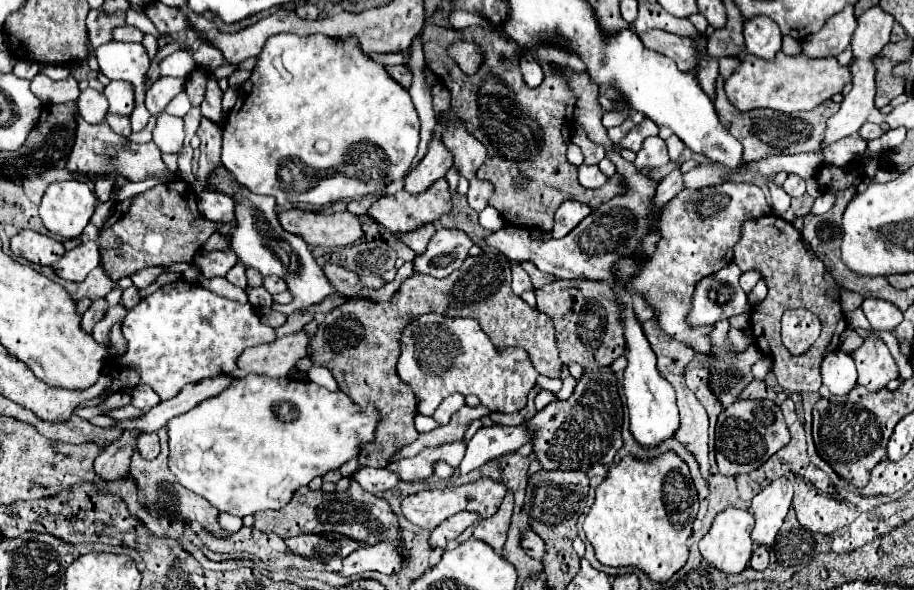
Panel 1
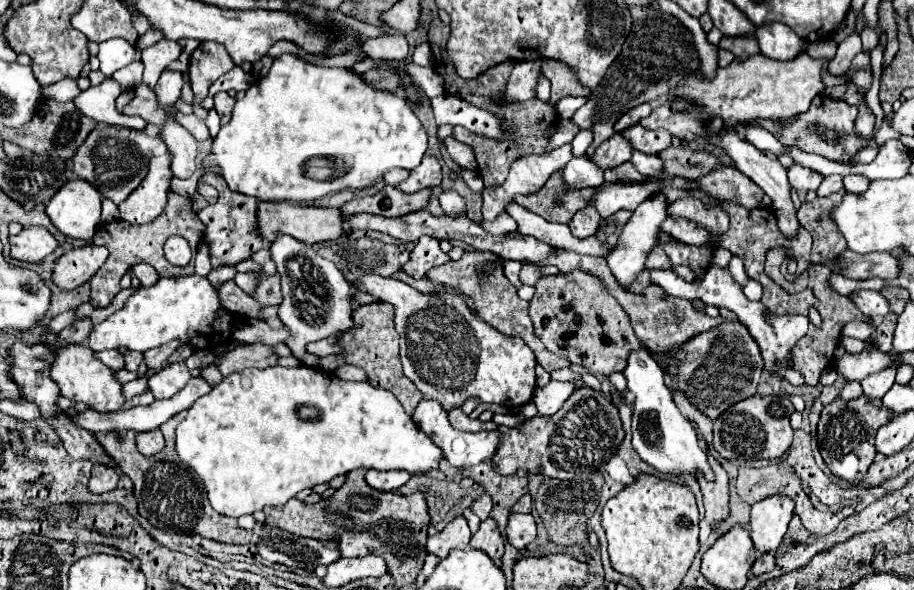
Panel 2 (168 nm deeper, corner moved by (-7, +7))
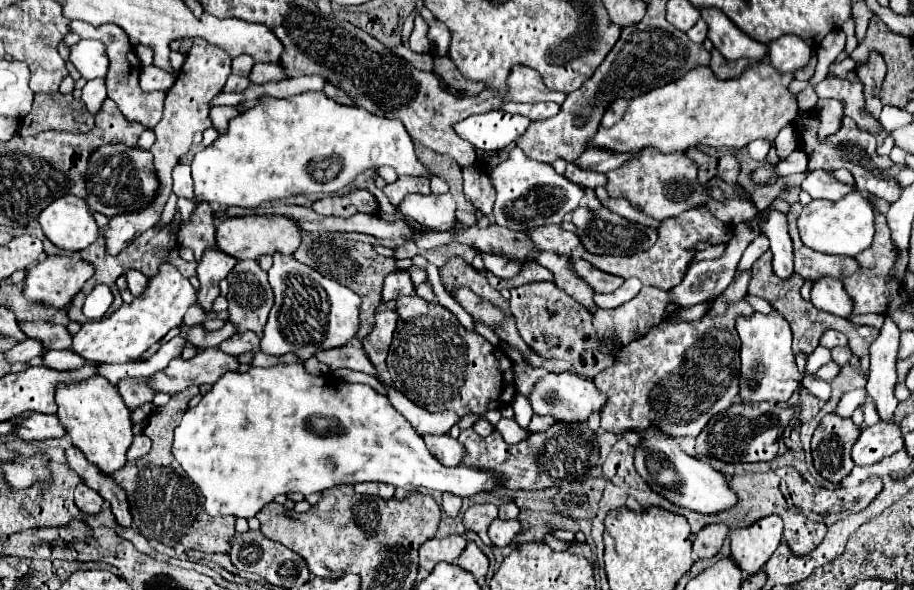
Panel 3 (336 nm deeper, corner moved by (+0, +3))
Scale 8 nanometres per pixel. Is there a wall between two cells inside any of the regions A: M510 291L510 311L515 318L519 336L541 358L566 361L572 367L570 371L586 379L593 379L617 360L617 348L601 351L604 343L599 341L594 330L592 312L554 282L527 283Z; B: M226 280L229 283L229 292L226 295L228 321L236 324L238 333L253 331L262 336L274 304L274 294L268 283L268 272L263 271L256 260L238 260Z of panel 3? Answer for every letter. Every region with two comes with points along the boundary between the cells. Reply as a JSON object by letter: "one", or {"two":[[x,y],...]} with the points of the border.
{"A":"one","B":"one"}

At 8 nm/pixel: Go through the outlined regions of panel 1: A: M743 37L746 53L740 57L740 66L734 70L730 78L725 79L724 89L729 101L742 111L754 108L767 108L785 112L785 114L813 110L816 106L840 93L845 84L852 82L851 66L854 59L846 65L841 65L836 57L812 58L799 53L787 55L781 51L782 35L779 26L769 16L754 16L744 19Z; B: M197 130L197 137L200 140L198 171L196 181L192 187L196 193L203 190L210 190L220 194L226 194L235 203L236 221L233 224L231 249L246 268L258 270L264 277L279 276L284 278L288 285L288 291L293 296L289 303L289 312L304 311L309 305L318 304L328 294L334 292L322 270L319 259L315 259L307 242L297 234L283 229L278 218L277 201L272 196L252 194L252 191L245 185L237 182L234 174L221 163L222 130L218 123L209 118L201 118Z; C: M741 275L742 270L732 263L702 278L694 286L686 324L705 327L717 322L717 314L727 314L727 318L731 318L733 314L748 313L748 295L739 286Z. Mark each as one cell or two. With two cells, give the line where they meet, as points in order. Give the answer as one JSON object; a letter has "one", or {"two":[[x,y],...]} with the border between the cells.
{"A":{"two":[[780,51],[771,59],[746,53]]},"B":{"two":[[220,163],[207,175],[202,186],[203,189]]},"C":"one"}

